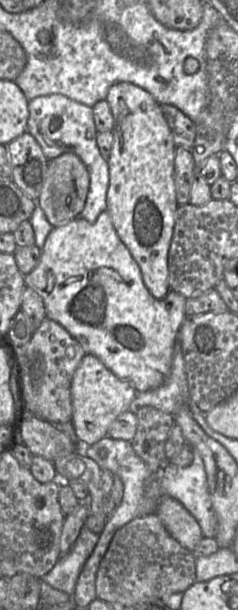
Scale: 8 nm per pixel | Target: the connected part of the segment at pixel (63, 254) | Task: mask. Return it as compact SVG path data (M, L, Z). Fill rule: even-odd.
M105 210L100 213L94 223L89 223L82 217L76 217L67 223L54 227L41 249L39 264L29 274L24 276L25 285L36 291L43 299L46 317L62 325L84 348L86 354L95 355L117 377L128 381L137 392L145 392L155 389L163 384L170 373L174 344L179 336L179 330L186 317L186 298L178 292L170 290L162 299L154 298L148 291L142 280L140 268L132 257L128 248L118 237L109 213Z

